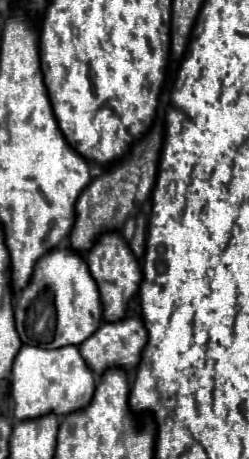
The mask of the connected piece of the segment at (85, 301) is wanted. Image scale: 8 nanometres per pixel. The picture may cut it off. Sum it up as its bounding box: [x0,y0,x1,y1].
[16,244,102,350]

